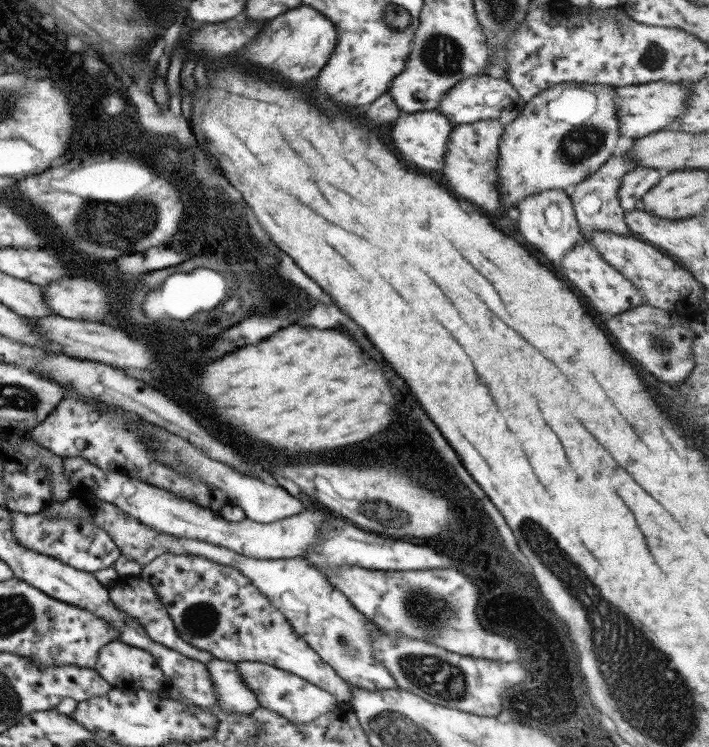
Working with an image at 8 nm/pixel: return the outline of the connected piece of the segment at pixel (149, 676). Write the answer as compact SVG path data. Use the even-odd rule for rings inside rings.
M119 640L108 642L99 649L93 668L116 689L160 693L165 684L161 669L148 652Z

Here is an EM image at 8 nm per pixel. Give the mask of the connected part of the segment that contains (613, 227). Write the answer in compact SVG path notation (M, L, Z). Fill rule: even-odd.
M627 150L618 156L611 155L593 174L575 185L575 191L569 198L581 236L589 238L596 230L619 235L630 234L626 227L625 211L618 202L617 189L620 178L635 167L634 160L628 156Z

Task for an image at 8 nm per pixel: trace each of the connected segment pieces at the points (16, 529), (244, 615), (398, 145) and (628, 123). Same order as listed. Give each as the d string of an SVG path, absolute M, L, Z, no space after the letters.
M11 511L9 517L12 518L10 529L17 544L21 544L25 550L56 558L75 570L93 573L112 566L120 555L119 549L111 541L110 536L88 520L47 517L41 511L31 515Z
M167 552L143 565L139 577L153 587L179 638L195 648L208 652L213 658L231 663L262 662L321 687L329 694L337 696L337 700L349 698L350 686L318 657L304 639L291 629L285 617L237 569L201 556L175 556Z
M423 110L417 114L407 114L403 118L397 118L391 124L389 138L391 138L393 148L405 162L409 162L421 170L439 170L444 163L447 135L451 134L453 127L454 124L448 118L441 116L439 111Z
M659 80L647 82L644 85L616 87L614 103L619 135L636 139L663 130L683 112L689 84L689 82L663 82Z

